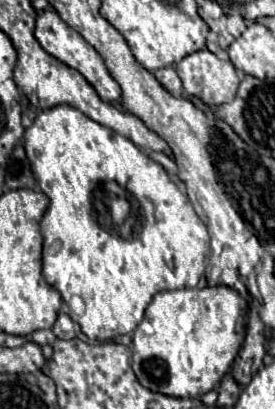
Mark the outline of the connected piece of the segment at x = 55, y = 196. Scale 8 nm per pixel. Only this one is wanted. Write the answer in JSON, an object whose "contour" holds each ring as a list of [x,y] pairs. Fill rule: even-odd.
{"contour":[[[57,105],[57,107],[51,107],[51,109],[45,109],[41,111],[33,125],[29,129],[25,129],[25,153],[27,153],[27,159],[31,163],[31,171],[33,171],[33,177],[35,181],[39,183],[41,191],[49,197],[49,207],[41,219],[41,233],[43,233],[43,277],[45,281],[57,289],[61,293],[63,299],[71,299],[73,295],[79,295],[85,303],[85,311],[83,315],[75,315],[75,321],[81,325],[81,331],[93,339],[93,341],[109,341],[109,339],[115,339],[119,335],[127,335],[131,333],[143,319],[143,311],[145,307],[151,303],[153,295],[159,293],[159,291],[167,291],[167,289],[183,289],[183,287],[197,287],[205,267],[207,267],[207,257],[209,257],[209,233],[207,233],[207,227],[205,223],[197,217],[197,213],[193,211],[193,205],[189,203],[187,195],[183,195],[179,191],[179,187],[169,179],[169,175],[165,173],[165,169],[151,161],[137,145],[133,145],[129,139],[121,137],[119,133],[115,133],[113,129],[107,129],[103,125],[99,125],[97,121],[85,117],[81,111],[77,111],[75,107],[69,107],[69,105]],[[111,197],[119,197],[119,199],[129,199],[129,205],[131,205],[131,217],[123,223],[123,225],[117,225],[113,221],[113,215],[111,215]]]}

